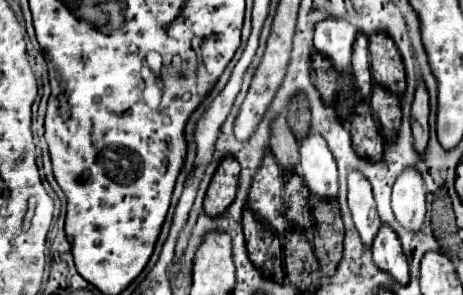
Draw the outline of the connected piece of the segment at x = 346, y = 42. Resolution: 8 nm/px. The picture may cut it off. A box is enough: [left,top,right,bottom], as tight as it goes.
[314,19,356,71]

